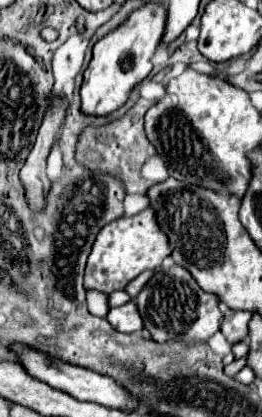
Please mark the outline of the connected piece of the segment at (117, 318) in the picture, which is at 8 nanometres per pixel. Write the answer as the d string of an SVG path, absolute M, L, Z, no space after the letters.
M128 302L128 304L120 306L120 308L112 308L108 312L108 322L118 332L140 332L144 328L142 318L140 318L138 308L136 308L134 302Z

